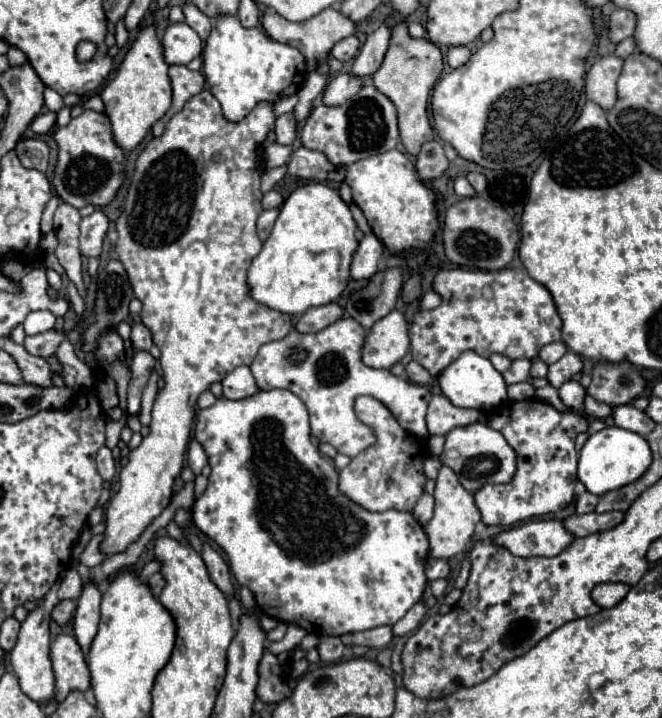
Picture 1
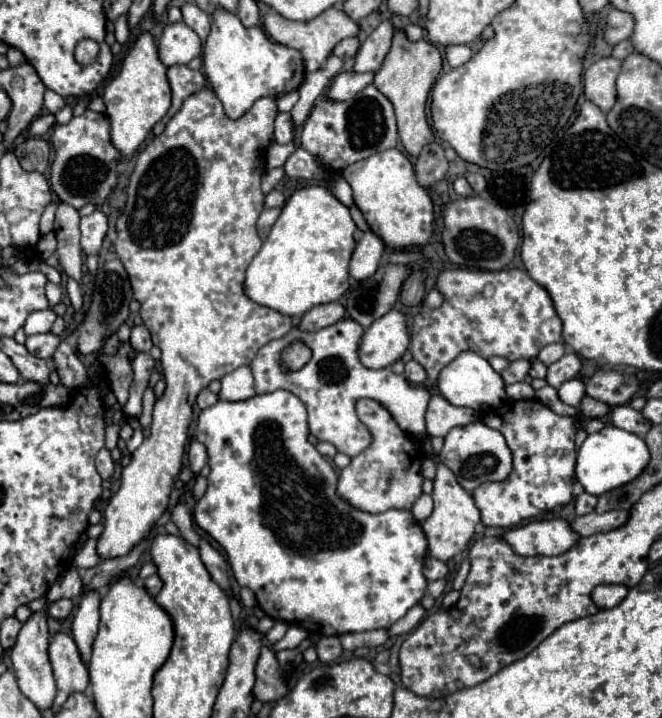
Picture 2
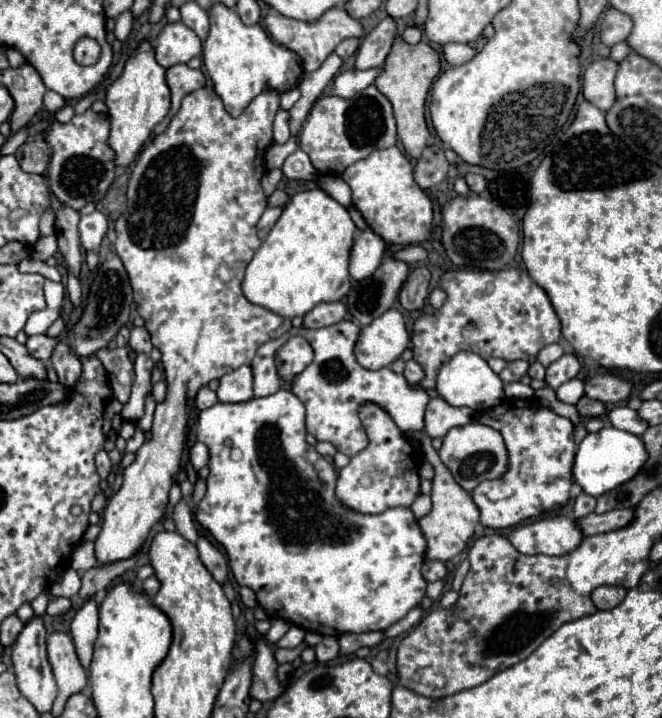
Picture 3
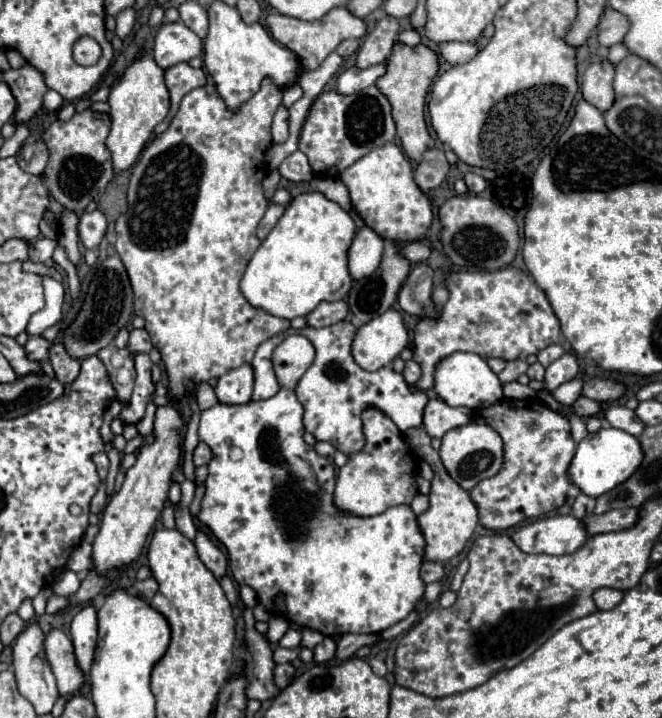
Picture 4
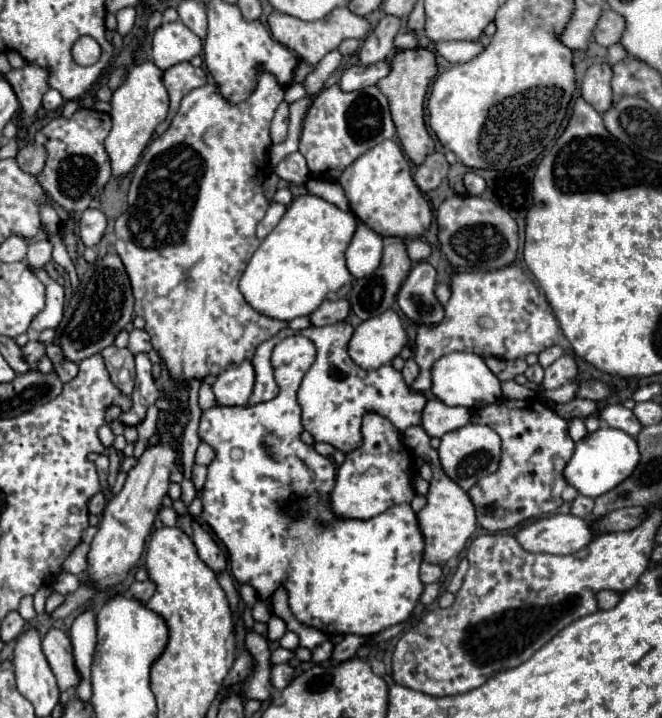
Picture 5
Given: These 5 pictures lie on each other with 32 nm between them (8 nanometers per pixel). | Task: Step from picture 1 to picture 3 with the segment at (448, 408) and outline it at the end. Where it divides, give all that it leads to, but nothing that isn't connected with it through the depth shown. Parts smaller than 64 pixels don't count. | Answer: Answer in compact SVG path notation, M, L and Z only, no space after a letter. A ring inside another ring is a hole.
M436 396L428 402L428 408L426 408L426 434L430 438L436 438L436 436L446 436L446 432L450 428L456 428L456 426L464 426L464 424L470 424L474 420L474 410L470 408L454 408L450 406L444 398Z

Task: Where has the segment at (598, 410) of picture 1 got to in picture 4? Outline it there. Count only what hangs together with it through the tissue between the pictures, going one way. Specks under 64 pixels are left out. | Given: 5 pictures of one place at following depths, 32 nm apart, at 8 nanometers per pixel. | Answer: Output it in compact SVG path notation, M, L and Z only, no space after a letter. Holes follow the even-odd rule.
M580 396L574 404L572 404L574 412L580 416L580 418L590 418L590 416L600 416L604 410L602 410L602 404L596 402L596 400L590 400L586 396Z

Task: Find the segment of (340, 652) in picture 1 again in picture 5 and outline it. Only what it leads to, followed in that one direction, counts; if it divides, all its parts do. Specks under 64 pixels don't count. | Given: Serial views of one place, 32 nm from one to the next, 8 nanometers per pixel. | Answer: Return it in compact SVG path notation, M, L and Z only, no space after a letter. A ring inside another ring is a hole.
M326 640L312 650L312 660L314 662L326 662L332 658L332 652L334 652L334 644L330 640Z

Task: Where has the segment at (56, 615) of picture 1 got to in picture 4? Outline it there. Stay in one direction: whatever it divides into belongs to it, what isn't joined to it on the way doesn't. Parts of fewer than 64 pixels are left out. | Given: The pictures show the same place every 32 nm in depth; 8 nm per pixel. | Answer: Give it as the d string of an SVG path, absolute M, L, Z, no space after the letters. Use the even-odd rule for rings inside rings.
M52 596L52 598L48 600L46 612L48 612L48 614L56 614L56 612L66 610L66 608L68 608L68 600L66 600L64 596Z

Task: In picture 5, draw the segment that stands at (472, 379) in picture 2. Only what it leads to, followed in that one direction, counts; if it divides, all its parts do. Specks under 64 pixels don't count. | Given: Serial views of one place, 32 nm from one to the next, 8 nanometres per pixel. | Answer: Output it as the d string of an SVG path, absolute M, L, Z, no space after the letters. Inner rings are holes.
M452 352L442 356L432 366L432 392L448 406L464 406L464 408L484 408L502 398L500 380L486 366L486 362L478 354L470 352Z

